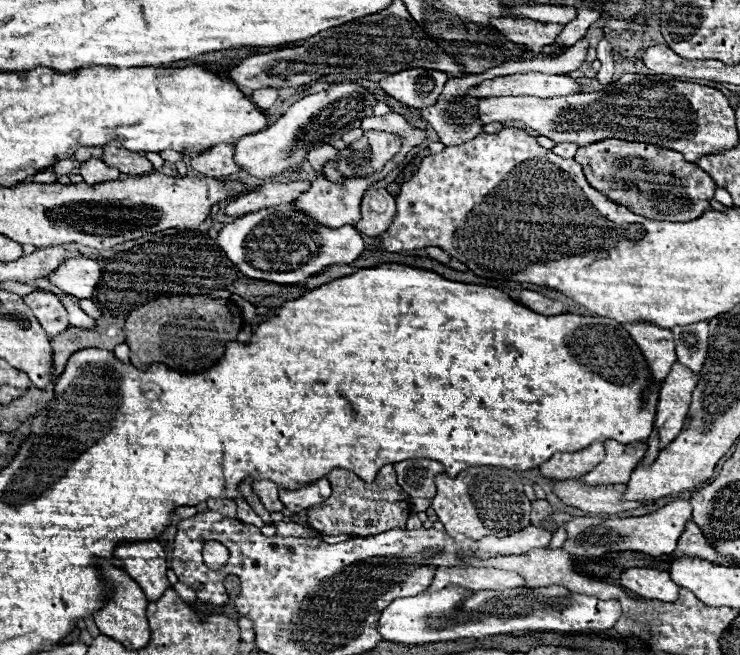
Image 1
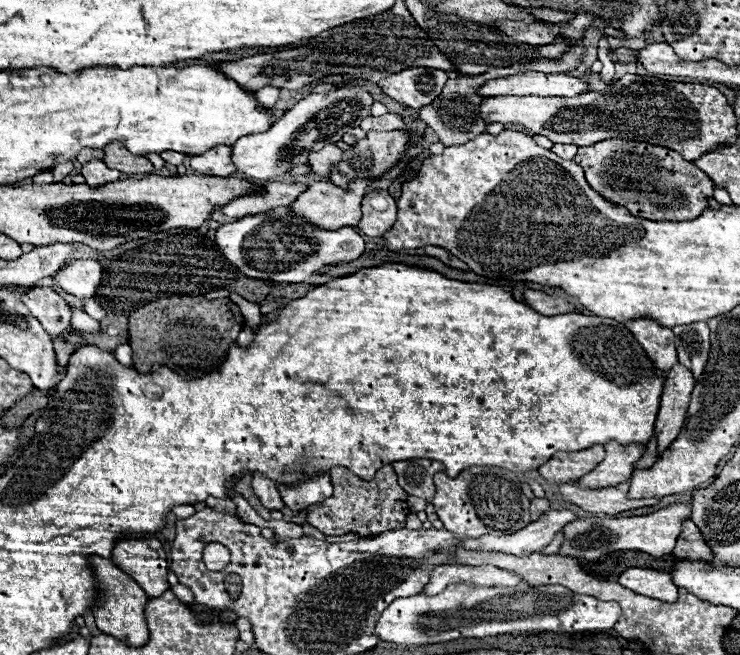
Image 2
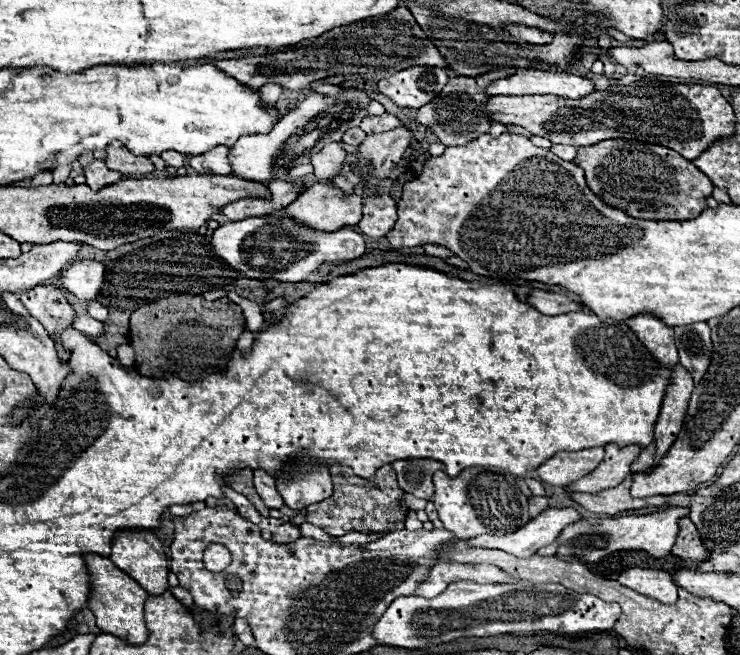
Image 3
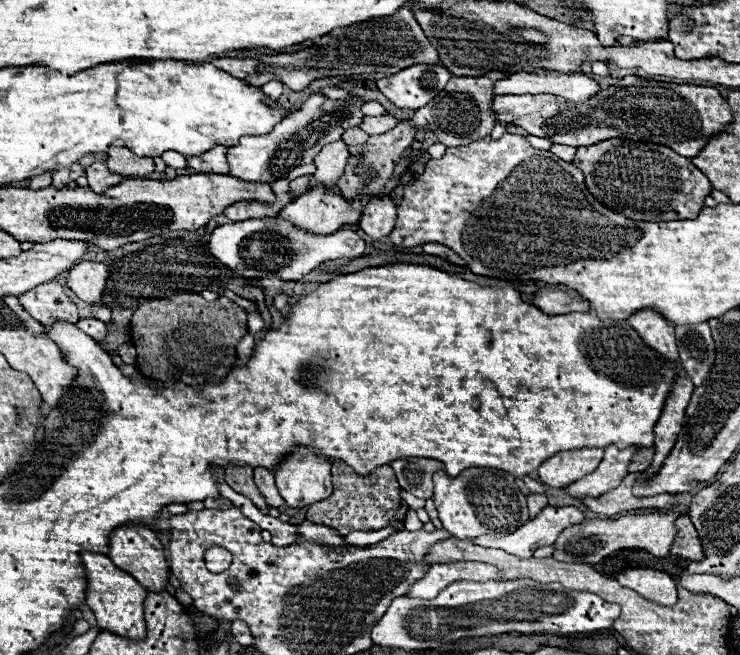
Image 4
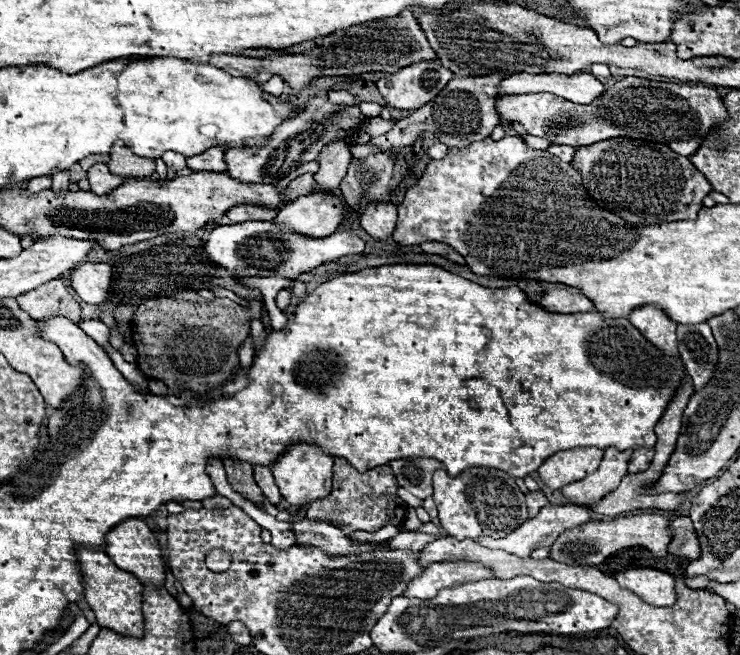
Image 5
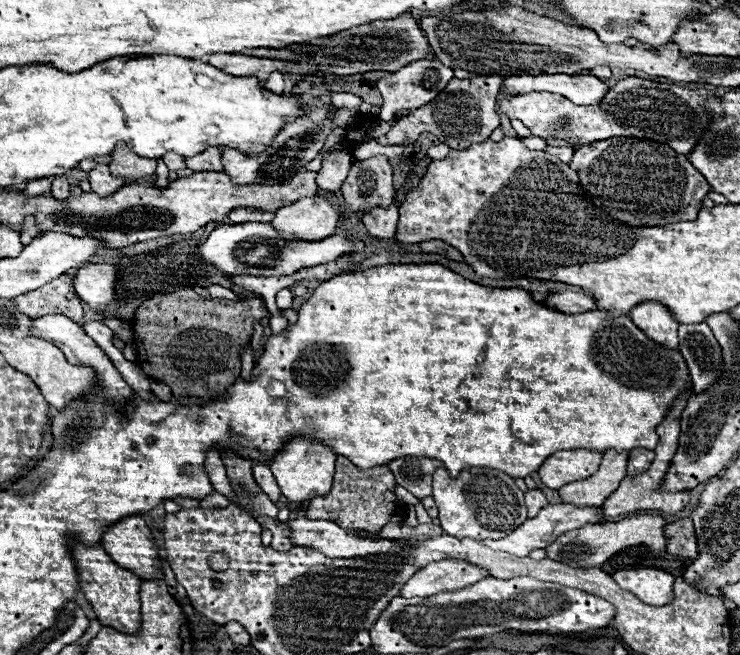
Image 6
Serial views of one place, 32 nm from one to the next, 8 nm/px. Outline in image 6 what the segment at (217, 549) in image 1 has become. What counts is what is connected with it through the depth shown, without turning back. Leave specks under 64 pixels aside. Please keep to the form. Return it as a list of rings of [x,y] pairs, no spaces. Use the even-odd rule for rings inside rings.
[[[214,552],[210,558],[208,558],[208,566],[216,572],[222,572],[228,568],[228,556],[224,556],[222,552]]]

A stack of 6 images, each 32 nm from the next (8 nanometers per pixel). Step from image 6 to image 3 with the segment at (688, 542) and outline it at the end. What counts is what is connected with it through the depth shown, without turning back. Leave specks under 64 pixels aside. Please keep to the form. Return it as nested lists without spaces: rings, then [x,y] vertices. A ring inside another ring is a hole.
[[[688,518],[680,520],[680,534],[672,548],[672,554],[694,562],[702,562],[704,558],[708,558],[708,550],[700,540],[700,532]]]

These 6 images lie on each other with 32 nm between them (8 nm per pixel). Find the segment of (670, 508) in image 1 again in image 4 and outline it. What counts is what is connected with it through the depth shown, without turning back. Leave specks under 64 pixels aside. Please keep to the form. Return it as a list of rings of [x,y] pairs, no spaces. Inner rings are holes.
[[[672,508],[666,514],[642,514],[642,516],[622,516],[622,518],[610,518],[610,520],[598,520],[590,518],[580,524],[574,524],[566,528],[558,540],[556,540],[556,550],[554,558],[560,562],[580,562],[580,564],[598,564],[602,562],[608,554],[624,548],[642,548],[650,552],[656,558],[664,558],[670,552],[670,546],[676,536],[676,526],[674,522],[686,512]]]

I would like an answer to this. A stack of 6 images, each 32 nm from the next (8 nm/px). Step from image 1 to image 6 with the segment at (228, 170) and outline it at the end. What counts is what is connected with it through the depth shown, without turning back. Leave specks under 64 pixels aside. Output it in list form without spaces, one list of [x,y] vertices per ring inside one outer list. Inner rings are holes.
[[[208,148],[202,154],[186,158],[186,166],[194,172],[224,172],[220,148]]]

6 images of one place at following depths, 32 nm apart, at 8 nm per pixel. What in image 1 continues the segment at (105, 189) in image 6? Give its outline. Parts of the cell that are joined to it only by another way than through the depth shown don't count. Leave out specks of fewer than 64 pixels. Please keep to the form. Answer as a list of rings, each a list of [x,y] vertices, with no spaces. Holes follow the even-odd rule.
[[[90,158],[90,160],[82,162],[82,166],[80,166],[80,176],[84,178],[86,184],[110,182],[110,180],[118,180],[118,178],[120,178],[118,170],[106,166],[100,158]]]

